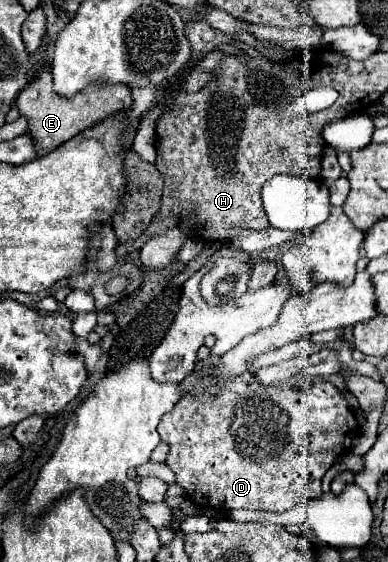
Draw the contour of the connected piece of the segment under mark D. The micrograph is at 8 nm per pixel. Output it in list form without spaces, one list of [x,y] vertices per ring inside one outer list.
[[[245,372],[241,376],[229,378],[223,382],[223,386],[217,390],[217,394],[211,394],[203,390],[201,394],[185,394],[175,408],[165,414],[159,422],[159,436],[169,446],[169,454],[165,464],[175,472],[175,484],[179,484],[197,506],[211,506],[217,510],[233,510],[233,508],[249,508],[249,510],[267,510],[267,512],[285,512],[291,510],[295,504],[305,502],[307,498],[315,498],[321,494],[321,480],[325,472],[343,456],[349,452],[353,438],[357,436],[357,420],[353,412],[343,402],[339,390],[331,382],[315,382],[311,388],[283,388],[281,384],[259,384],[257,378],[251,372]]]

